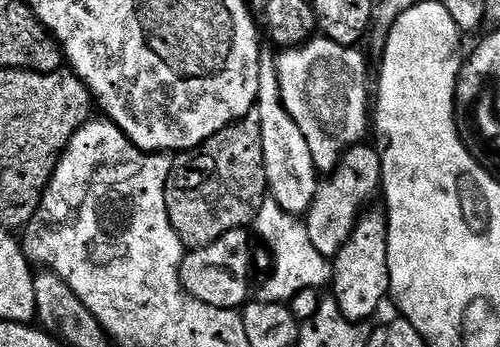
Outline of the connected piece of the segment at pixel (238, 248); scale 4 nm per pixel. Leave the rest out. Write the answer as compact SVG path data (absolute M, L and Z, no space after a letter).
M246 229L225 232L213 244L192 249L179 269L183 289L205 304L213 304L225 310L239 310L248 301L251 290L251 266L253 267L252 235Z

